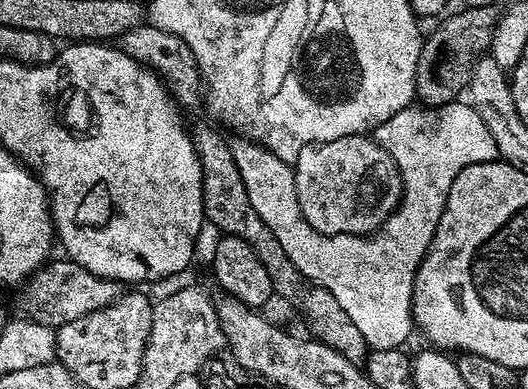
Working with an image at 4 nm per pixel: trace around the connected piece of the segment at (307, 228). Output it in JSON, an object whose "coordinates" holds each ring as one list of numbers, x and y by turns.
{"coordinates":[[454,100,437,109,422,108,417,104,408,106,395,112,391,120,377,126,375,141,392,158,393,165,401,176,401,197,392,216,368,236,322,234,301,214,299,196,295,192,293,166,279,160,275,152,258,146,249,138,238,137,236,141,237,143,232,143,231,149,235,164,239,168,239,176,247,190,247,200,251,200,251,208,255,208,263,224,267,224,275,240,279,240,291,264,299,268,299,272,306,280,322,286,327,292,331,292,331,296,335,296,339,308,343,308,343,312,351,316,351,321,355,323,355,328,359,328,370,351,396,350,404,347,406,345,404,342,415,334,413,325,415,276,435,236,435,228,439,228,439,216,443,216,443,208,447,204,451,184,455,184,455,176,459,176,459,172,463,172,463,168,471,164,498,161,495,136,491,136,487,124,483,124,483,116,479,116,479,112,475,112,475,108,468,101]]}

